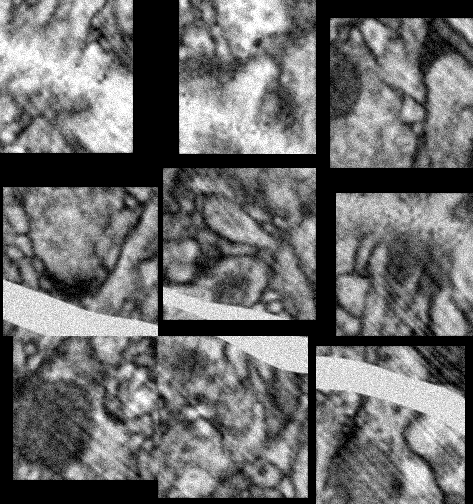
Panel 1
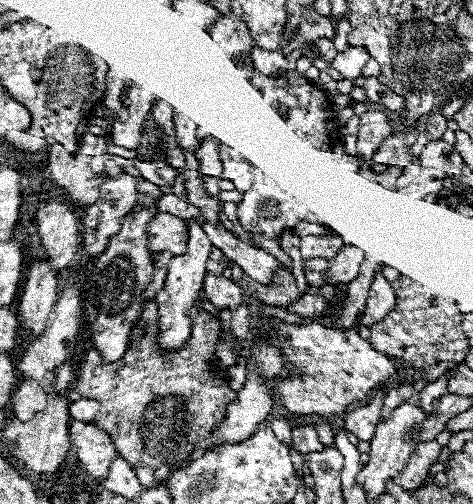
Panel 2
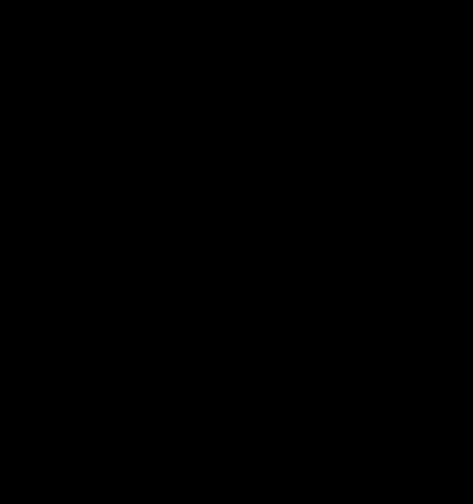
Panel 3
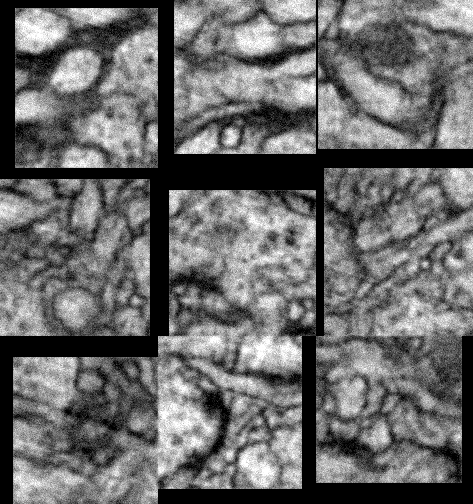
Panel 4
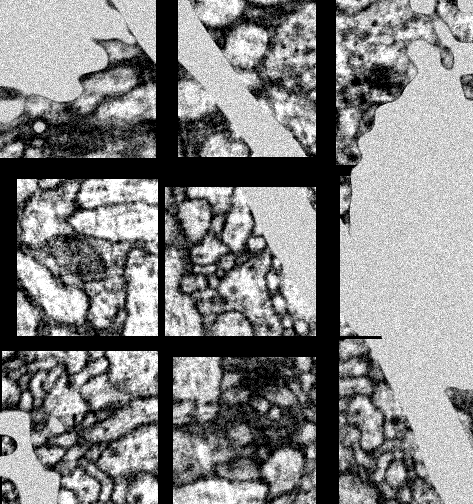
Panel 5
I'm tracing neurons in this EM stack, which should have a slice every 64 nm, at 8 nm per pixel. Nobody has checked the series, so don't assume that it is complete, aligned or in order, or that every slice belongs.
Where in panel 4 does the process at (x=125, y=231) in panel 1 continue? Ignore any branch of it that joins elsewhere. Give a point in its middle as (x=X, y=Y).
(x=141, y=422)

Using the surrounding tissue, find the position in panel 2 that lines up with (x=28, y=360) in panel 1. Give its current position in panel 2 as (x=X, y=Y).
(x=453, y=113)

